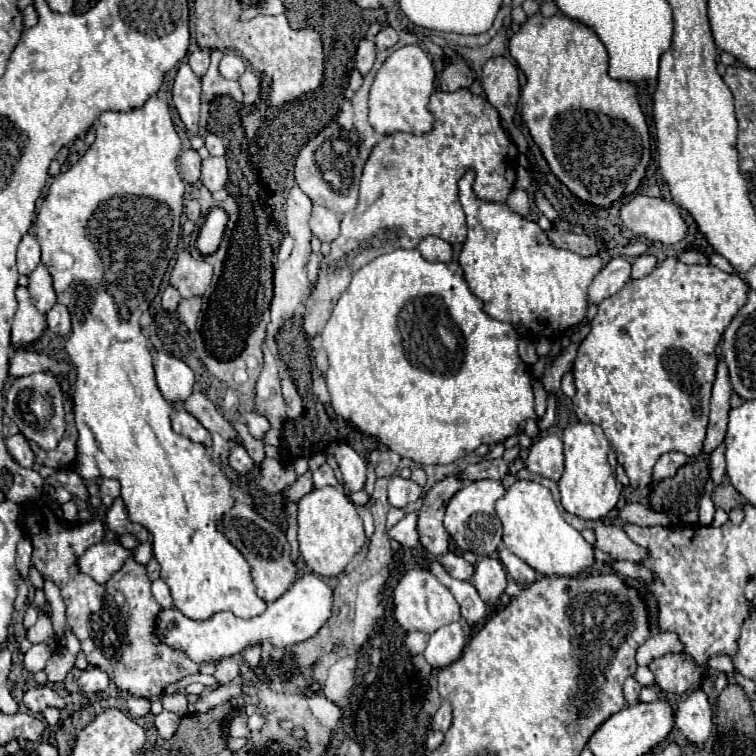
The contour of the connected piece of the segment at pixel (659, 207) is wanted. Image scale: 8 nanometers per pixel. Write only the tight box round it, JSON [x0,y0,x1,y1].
[619,193,687,245]

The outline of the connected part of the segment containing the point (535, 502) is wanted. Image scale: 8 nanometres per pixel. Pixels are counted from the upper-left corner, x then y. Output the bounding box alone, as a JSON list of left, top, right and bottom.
[495,481,595,577]

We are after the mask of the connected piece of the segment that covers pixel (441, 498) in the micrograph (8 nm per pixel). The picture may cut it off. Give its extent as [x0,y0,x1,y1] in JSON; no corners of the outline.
[417,475,461,555]

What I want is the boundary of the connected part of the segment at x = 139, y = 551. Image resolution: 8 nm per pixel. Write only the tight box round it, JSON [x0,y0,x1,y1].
[133,541,153,563]

